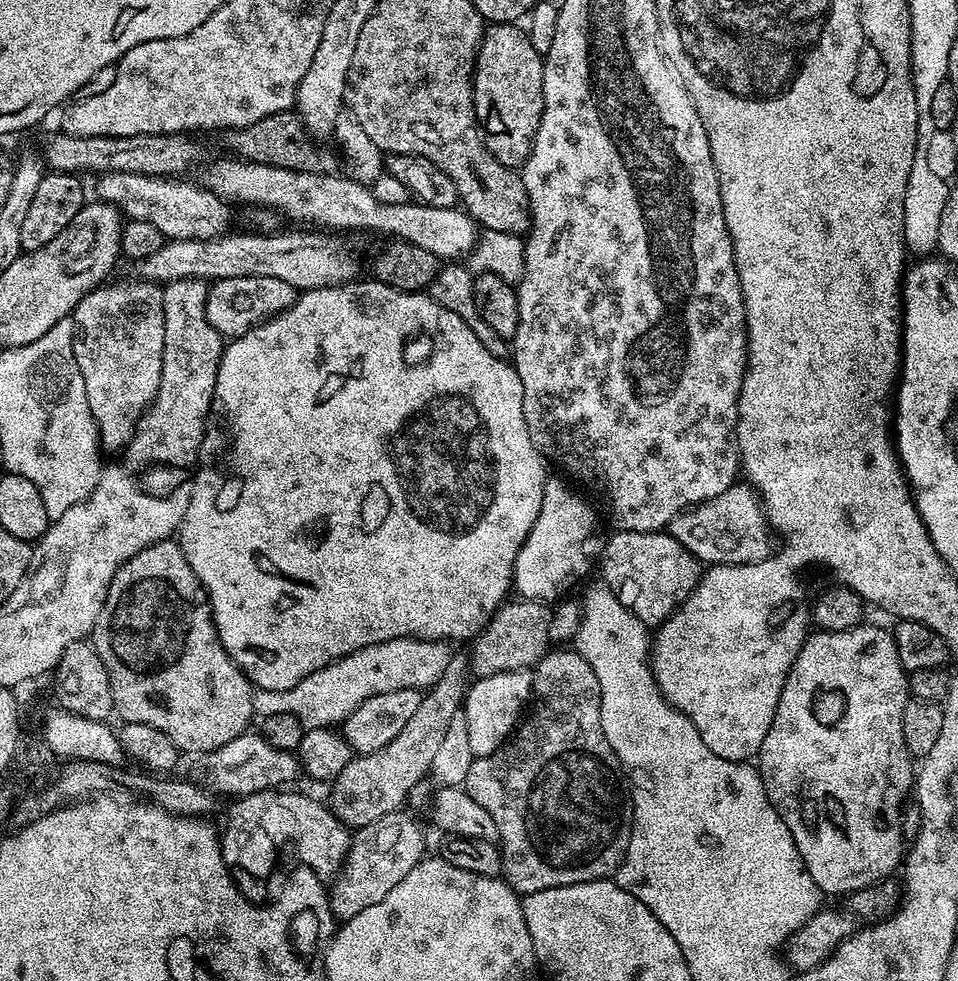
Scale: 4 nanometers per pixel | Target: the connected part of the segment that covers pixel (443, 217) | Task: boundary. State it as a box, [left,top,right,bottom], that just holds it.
[202,158,479,260]

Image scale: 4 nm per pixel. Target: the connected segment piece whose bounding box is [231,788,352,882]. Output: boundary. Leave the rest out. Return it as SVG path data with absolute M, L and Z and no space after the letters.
M264 789L261 792L241 796L231 805L235 817L245 820L247 817L259 818L277 827L292 825L292 830L281 831L281 836L288 848L297 856L299 863L305 868L314 870L321 880L328 882L344 866L348 856L348 847L352 844L352 836L347 824L342 823L327 803L319 804L312 796L303 796L300 792L290 790Z

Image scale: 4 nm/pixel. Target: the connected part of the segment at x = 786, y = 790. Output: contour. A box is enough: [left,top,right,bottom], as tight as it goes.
[758,622,914,898]

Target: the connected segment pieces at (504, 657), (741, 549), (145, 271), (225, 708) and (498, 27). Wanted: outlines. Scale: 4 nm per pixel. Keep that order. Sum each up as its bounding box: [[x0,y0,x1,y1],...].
[[470,599,552,677],[666,482,774,566],[139,230,361,292],[90,539,254,754],[472,23,544,169]]

